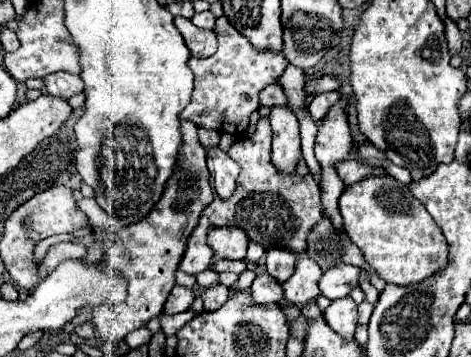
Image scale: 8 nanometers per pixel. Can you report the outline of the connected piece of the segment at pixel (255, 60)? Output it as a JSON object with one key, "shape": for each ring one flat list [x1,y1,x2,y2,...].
{"shape":[[224,16,216,20,218,50,208,58,190,58,188,66,194,72,194,92,190,104,180,112,180,118,194,122,200,128,218,130,226,134,240,136,250,126,250,114,260,108,258,94,268,84,274,84,288,62,284,56,254,48,246,36,242,36]]}

